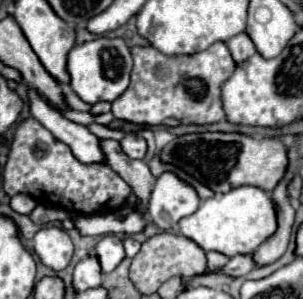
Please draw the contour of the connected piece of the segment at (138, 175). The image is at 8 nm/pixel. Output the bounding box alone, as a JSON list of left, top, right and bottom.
[101,139,151,205]

